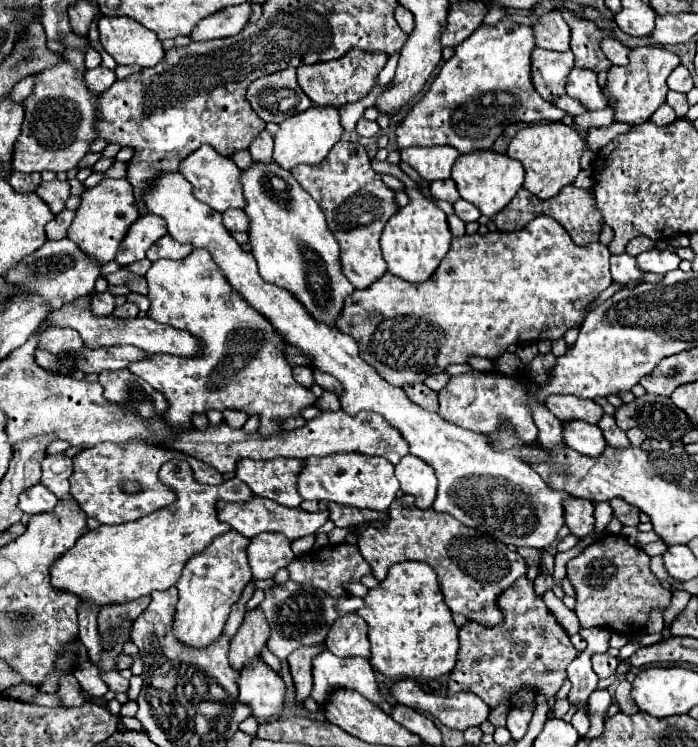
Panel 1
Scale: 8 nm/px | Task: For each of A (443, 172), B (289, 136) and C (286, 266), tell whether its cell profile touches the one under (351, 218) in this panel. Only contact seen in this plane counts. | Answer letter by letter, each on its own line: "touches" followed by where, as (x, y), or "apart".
A: apart
B: touches (317, 162)
C: touches (326, 226)

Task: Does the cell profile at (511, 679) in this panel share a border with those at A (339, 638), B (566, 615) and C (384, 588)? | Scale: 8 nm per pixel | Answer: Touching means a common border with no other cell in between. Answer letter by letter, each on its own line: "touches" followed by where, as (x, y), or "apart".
A: apart
B: touches (554, 617)
C: touches (456, 653)

